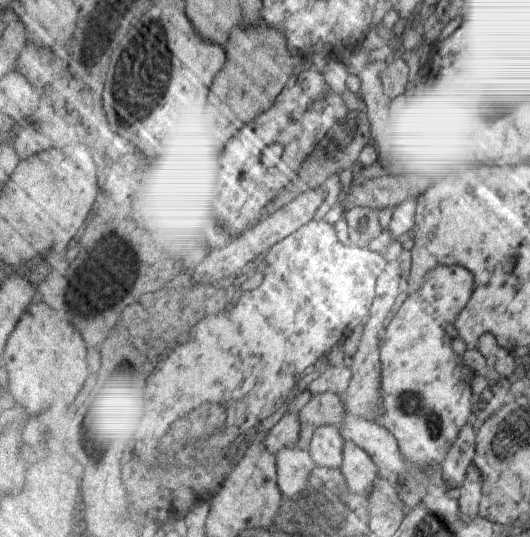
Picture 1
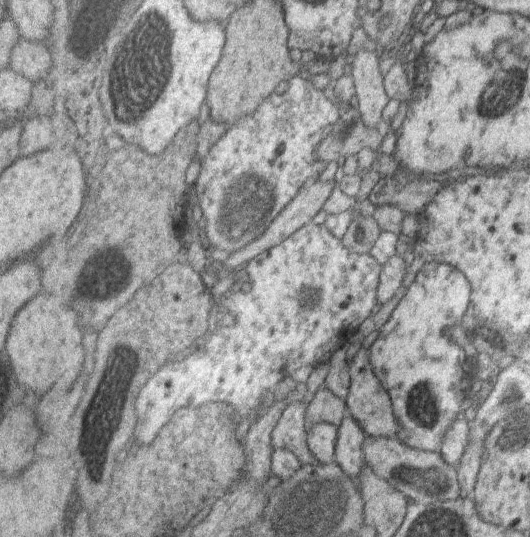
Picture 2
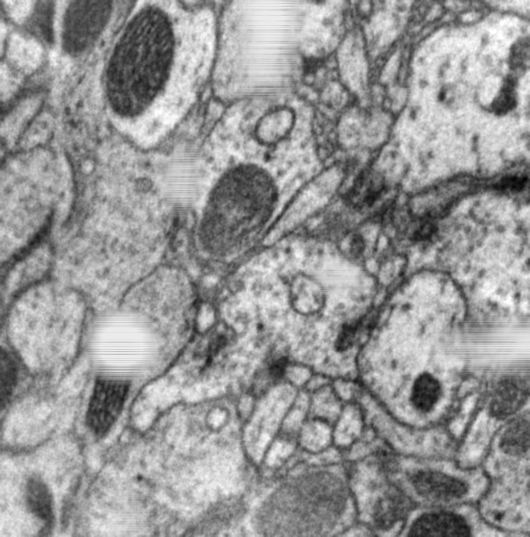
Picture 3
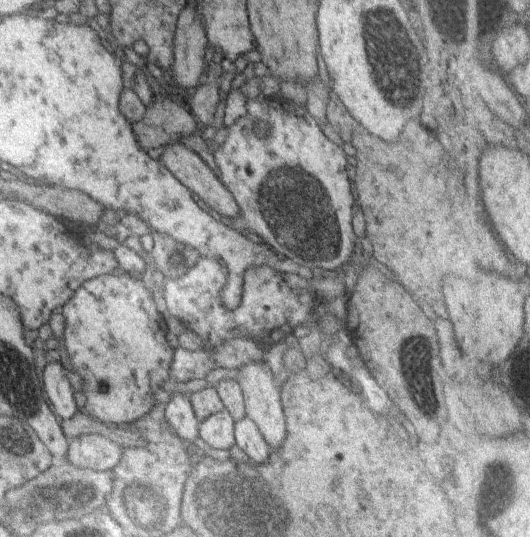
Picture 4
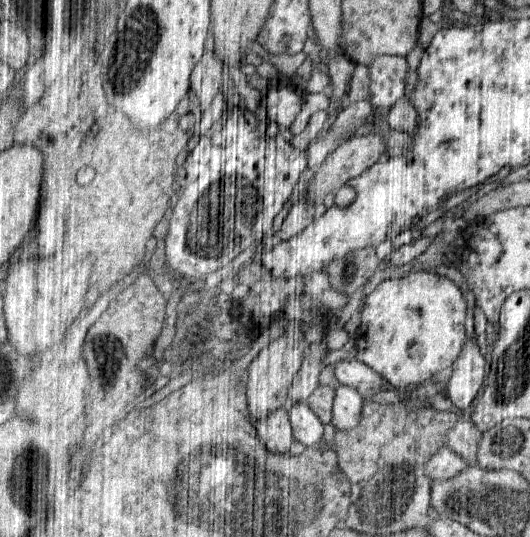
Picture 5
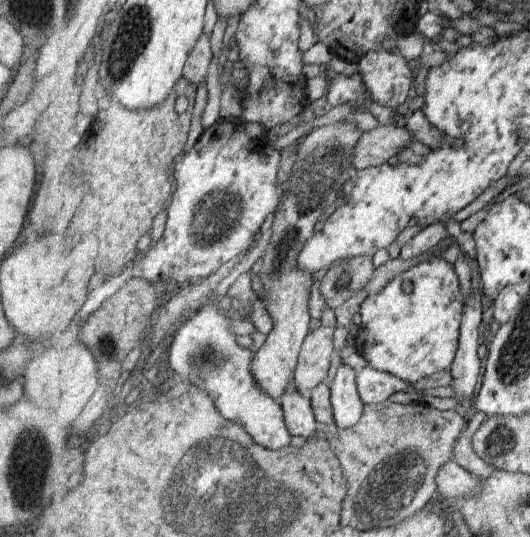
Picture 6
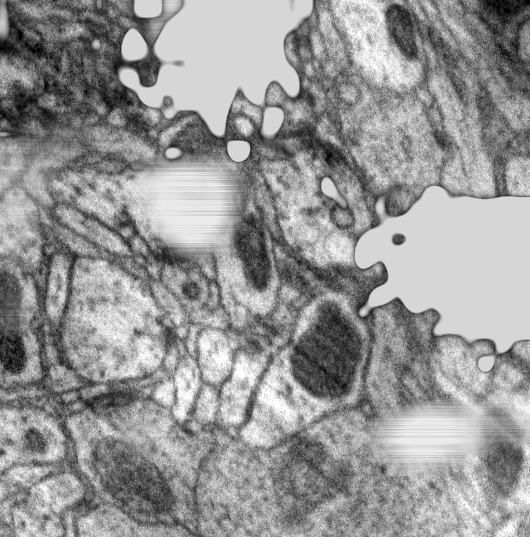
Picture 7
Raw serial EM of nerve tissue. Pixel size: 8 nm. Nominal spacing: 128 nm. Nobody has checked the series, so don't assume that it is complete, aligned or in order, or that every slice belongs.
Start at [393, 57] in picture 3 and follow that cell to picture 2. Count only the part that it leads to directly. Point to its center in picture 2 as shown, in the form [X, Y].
[395, 84]

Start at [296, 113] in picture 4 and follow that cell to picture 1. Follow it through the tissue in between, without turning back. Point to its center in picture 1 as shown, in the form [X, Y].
[243, 187]

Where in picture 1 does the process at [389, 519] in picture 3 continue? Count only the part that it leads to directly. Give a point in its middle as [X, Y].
[385, 511]

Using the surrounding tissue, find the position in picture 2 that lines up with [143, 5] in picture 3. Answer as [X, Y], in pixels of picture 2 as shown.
[143, 5]

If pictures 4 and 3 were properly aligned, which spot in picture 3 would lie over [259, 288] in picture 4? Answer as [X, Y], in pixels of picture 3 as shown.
[270, 288]

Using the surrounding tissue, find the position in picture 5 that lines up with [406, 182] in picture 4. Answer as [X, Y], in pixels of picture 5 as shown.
[123, 182]

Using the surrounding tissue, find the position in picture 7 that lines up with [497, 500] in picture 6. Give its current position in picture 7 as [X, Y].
[32, 500]

